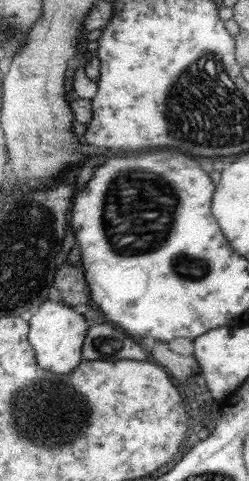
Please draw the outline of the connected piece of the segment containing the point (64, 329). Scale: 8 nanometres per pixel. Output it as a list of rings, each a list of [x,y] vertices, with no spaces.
[[[50,298],[40,304],[30,318],[30,344],[35,350],[40,369],[54,373],[58,377],[75,372],[83,363],[83,343],[87,340],[88,326],[86,320],[72,310],[72,306],[63,301],[53,301]]]

